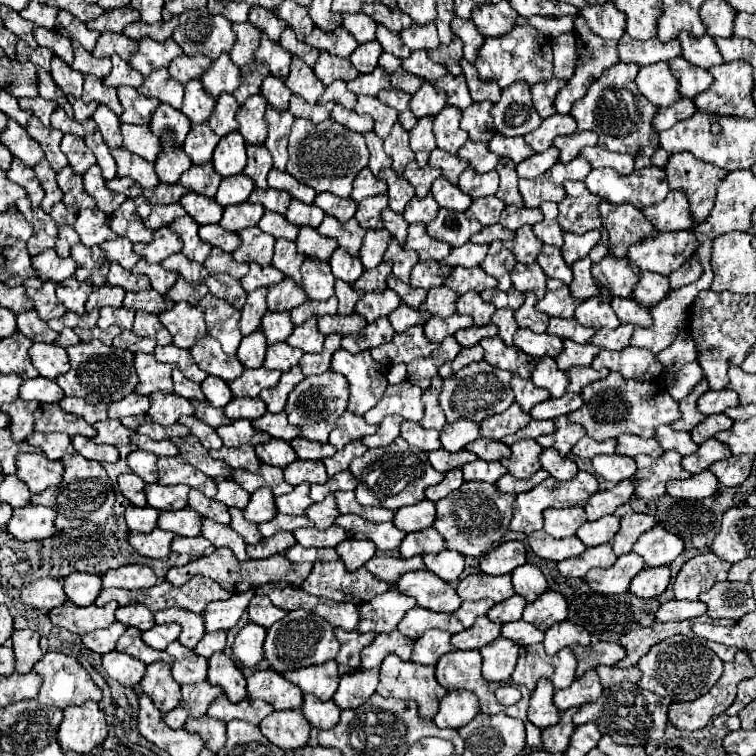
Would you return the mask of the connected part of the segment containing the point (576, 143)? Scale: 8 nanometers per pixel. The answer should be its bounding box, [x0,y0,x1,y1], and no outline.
[553,131,597,163]

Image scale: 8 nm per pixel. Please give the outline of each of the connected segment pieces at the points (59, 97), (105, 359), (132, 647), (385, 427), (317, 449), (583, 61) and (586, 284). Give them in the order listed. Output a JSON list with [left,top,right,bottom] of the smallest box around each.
[[37,67,73,115],[55,341,137,405],[117,627,173,665],[361,415,401,449],[291,437,337,461],[555,17,619,113],[569,257,601,301]]

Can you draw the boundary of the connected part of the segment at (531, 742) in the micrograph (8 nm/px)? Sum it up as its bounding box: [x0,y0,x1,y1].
[435,651,541,749]

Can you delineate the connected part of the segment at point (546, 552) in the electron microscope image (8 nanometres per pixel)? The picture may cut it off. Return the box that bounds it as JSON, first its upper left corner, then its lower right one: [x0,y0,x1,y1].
[529,531,585,563]

